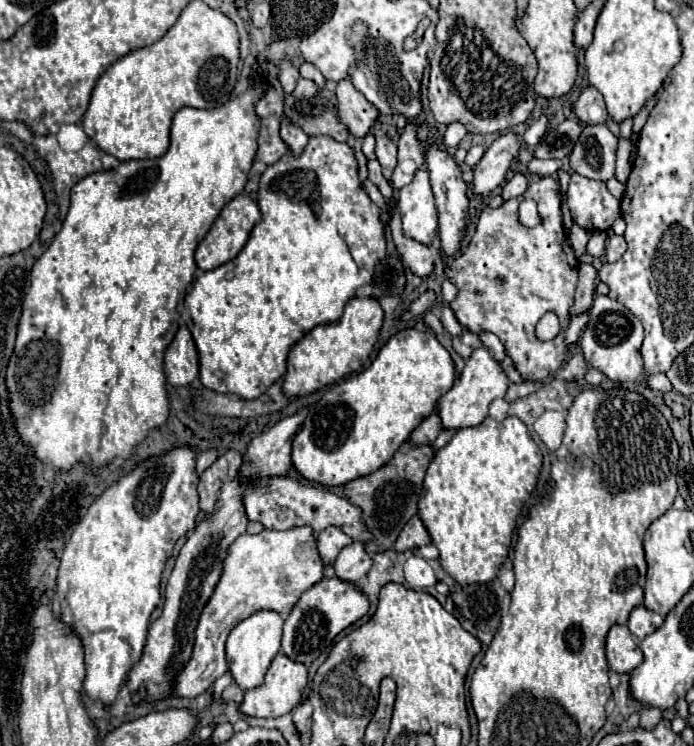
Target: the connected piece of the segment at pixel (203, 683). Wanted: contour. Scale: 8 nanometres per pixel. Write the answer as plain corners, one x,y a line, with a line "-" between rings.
301,526
301,528
291,528
291,530
261,530
259,534
243,534
239,536
239,540
235,540
235,544
231,544
231,548
227,550
227,560
223,560
223,572
221,578
215,586
215,592
211,594
211,600
207,600
197,628
195,628
195,646
193,646
193,656
191,660
185,664
185,668
181,668
175,676
173,682
173,698
195,698
203,692
209,690
209,686
213,686
213,682
223,676
227,672
227,660
225,660
225,640
229,636
229,632
247,616
251,616
257,610
275,610
279,614
289,612
299,596
311,588
311,584
319,582
323,578
323,562
319,558
319,554
315,554
315,536
311,532
309,526

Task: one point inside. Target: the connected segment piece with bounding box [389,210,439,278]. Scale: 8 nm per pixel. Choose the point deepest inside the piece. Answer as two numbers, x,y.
419,258

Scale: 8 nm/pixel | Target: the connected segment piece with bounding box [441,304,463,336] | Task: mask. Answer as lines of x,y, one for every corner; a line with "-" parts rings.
445,304
445,310
441,310
441,322
445,326
445,330
449,330
453,336
459,336
463,332
463,326
457,322
455,314
451,312
451,308

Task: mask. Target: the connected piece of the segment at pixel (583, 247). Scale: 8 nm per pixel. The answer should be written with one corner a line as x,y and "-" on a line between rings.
573,224
573,230
571,230
571,236
569,236
569,242
571,242
571,248
577,256
577,260
587,254
587,242
589,242
589,234
585,230
581,230
579,226

